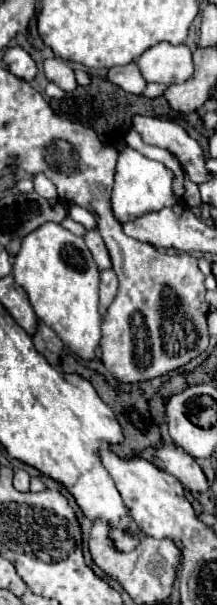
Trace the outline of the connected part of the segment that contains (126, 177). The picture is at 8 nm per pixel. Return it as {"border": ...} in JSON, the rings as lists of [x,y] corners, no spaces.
{"border":[[[122,141],[118,165],[116,165],[116,179],[114,179],[114,189],[112,189],[112,211],[114,217],[120,223],[126,223],[130,219],[138,219],[146,213],[160,211],[164,207],[174,207],[180,203],[180,197],[172,189],[174,183],[174,173],[158,161],[152,161],[132,149],[126,141]]]}

